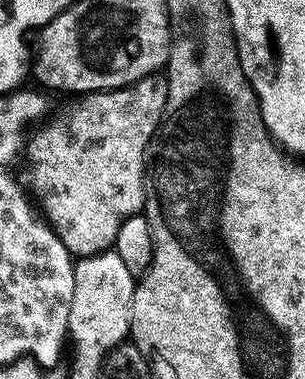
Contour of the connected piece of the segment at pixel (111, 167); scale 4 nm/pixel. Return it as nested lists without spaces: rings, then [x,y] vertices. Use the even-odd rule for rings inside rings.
[[[153,74],[142,78],[133,84],[127,84],[125,88],[112,88],[109,92],[86,92],[75,97],[73,104],[68,104],[53,120],[45,119],[39,125],[40,132],[31,133],[30,139],[26,144],[26,156],[28,152],[28,176],[32,179],[31,195],[36,195],[35,203],[40,203],[39,211],[42,213],[43,219],[52,225],[56,232],[56,237],[66,246],[66,250],[72,253],[73,257],[83,258],[93,256],[99,252],[109,251],[115,245],[118,238],[118,230],[122,226],[122,222],[126,218],[143,213],[144,199],[149,199],[150,192],[144,189],[144,159],[148,156],[148,143],[153,143],[154,137],[157,135],[161,120],[164,119],[164,107],[166,106],[166,98],[168,97],[168,77],[164,74]]]

